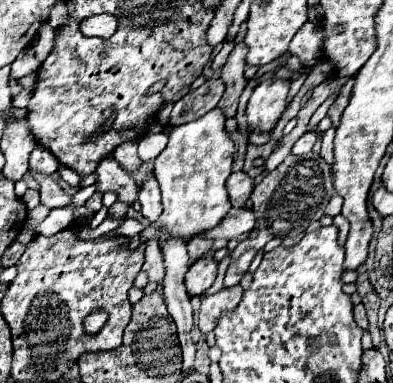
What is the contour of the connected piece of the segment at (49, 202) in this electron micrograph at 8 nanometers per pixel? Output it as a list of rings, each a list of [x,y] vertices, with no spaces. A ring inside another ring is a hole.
[[[33,172],[35,180],[41,184],[41,204],[47,208],[59,208],[59,206],[67,206],[71,202],[71,198],[65,194],[65,190],[49,176]]]

